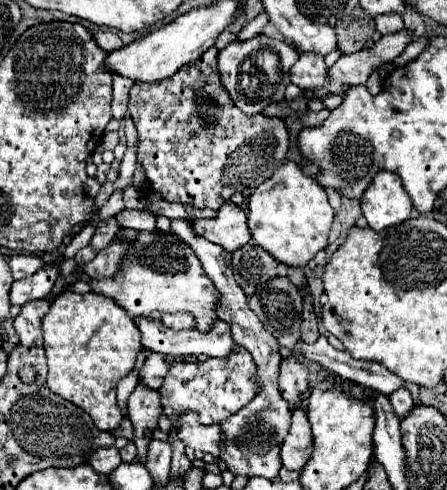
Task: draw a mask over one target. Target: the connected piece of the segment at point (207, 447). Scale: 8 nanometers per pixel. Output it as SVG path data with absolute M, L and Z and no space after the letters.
M187 414L179 430L179 438L181 442L185 442L185 446L191 446L193 450L201 450L203 454L211 454L215 458L221 454L223 434L219 424L203 426L197 422L197 414Z

